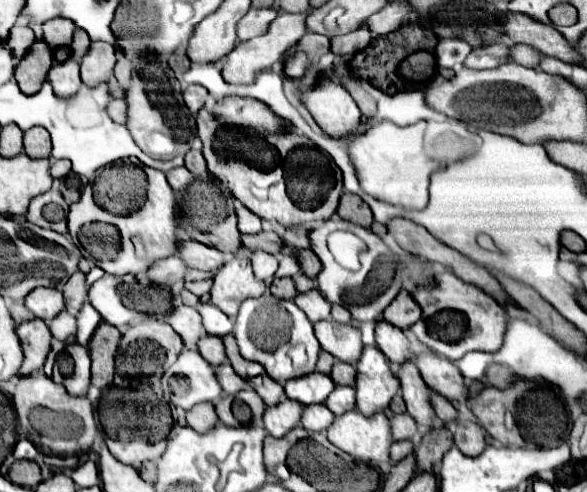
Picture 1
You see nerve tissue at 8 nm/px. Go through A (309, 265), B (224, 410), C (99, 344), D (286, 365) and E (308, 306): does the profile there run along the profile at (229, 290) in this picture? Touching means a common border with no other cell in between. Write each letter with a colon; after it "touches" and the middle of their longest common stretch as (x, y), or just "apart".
A: apart
B: apart
C: apart
D: touches (246, 299)
E: apart

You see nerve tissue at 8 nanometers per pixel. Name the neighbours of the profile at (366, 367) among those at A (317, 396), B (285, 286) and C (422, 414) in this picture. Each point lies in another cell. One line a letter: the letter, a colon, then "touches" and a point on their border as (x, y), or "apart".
A: apart
B: apart
C: touches (398, 380)

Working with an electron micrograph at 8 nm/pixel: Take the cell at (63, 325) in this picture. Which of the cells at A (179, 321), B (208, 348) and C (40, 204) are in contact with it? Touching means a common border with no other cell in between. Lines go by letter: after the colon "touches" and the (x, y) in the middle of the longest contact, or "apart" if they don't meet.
A: apart
B: apart
C: apart

